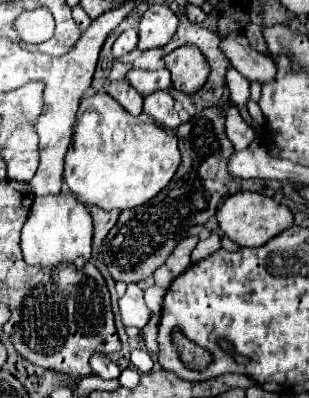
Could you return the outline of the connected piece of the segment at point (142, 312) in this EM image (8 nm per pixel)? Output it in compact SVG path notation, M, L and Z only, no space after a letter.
M130 284L126 294L118 300L120 304L120 316L122 316L122 324L128 328L128 326L136 326L138 330L142 330L152 312L146 308L144 304L144 292L140 290L138 284Z

